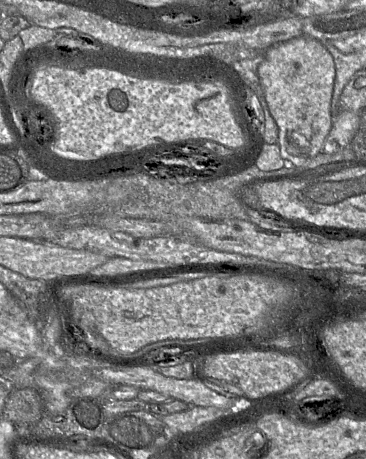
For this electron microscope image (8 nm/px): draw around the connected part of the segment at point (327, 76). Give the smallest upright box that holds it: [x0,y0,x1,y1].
[258,35,336,167]

